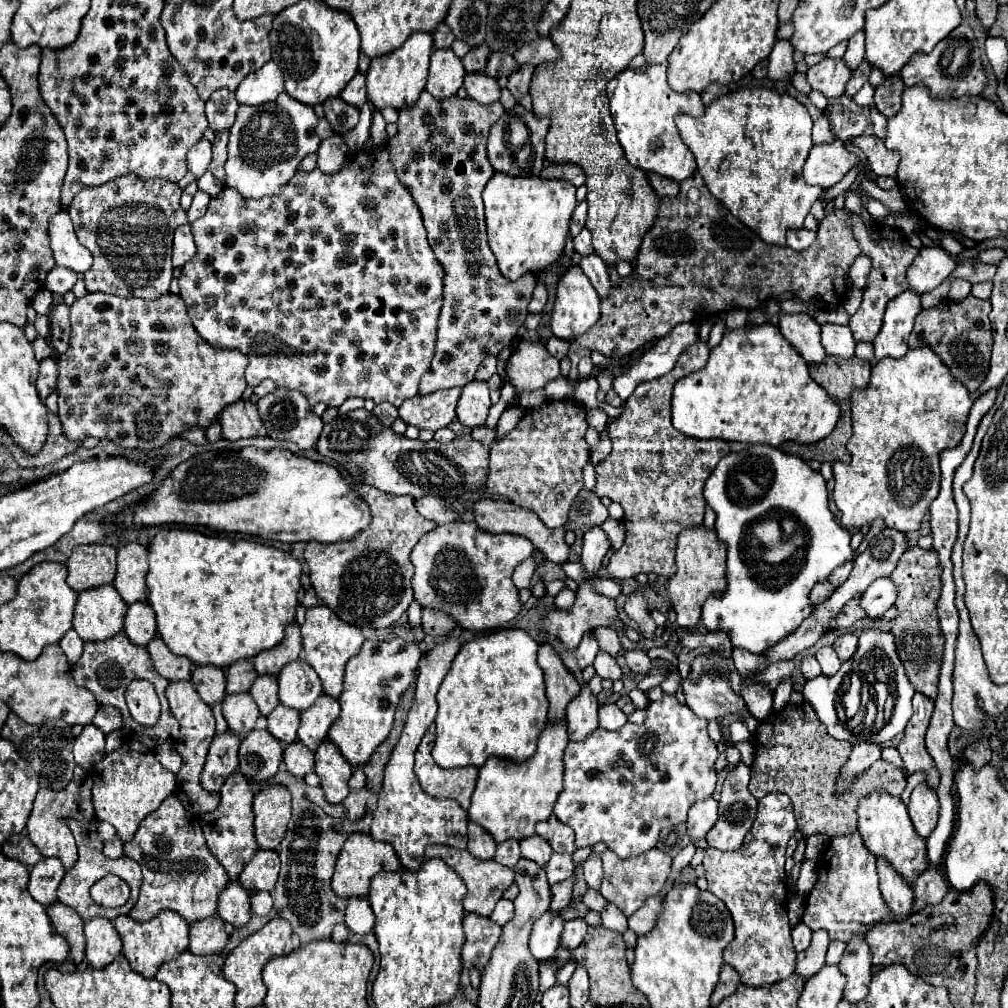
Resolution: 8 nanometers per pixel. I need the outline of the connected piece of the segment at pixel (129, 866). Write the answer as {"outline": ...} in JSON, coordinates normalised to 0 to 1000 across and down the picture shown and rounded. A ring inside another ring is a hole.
{"outline":[[[67,813],[65,818],[69,820],[69,824],[71,824],[73,830],[75,830],[77,854],[75,854],[75,858],[73,858],[69,864],[65,864],[65,868],[63,868],[63,872],[62,872],[60,880],[58,880],[58,892],[60,892],[60,896],[63,896],[63,898],[71,900],[73,904],[77,904],[83,914],[89,914],[89,912],[93,912],[93,910],[103,910],[103,912],[107,912],[107,914],[113,914],[117,908],[125,908],[125,906],[133,900],[133,896],[135,896],[135,892],[137,892],[139,860],[137,860],[131,852],[127,852],[127,850],[105,852],[105,848],[101,846],[101,832],[97,830],[97,824],[95,824],[95,814],[77,816],[77,814]],[[107,866],[117,868],[119,872],[123,872],[123,874],[129,878],[129,892],[127,892],[127,896],[121,898],[121,900],[115,900],[115,902],[95,900],[95,896],[91,896],[91,890],[89,890],[89,880],[91,880],[97,872],[101,872],[103,868],[107,868]]]}

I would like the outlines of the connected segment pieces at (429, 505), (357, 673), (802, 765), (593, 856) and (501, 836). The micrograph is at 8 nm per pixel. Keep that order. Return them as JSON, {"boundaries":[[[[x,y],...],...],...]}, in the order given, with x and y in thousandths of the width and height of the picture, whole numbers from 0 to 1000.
{"boundaries":[[[[419,493],[413,497],[413,505],[419,513],[425,513],[427,517],[438,521],[452,515],[452,509],[440,501],[437,493]]],[[[399,632],[389,636],[363,634],[357,648],[343,658],[341,686],[335,693],[339,707],[329,719],[325,735],[335,741],[335,745],[349,761],[363,759],[373,741],[387,729],[391,705],[399,688],[415,674],[415,668],[411,666],[415,664],[419,650],[421,648],[417,646],[415,638],[401,636]]],[[[800,695],[796,699],[780,699],[776,705],[764,705],[764,711],[756,713],[748,725],[746,739],[748,755],[744,761],[746,769],[742,785],[750,793],[756,793],[768,785],[780,787],[786,793],[792,824],[798,830],[810,826],[821,830],[843,828],[849,824],[849,801],[855,791],[863,789],[865,785],[879,785],[885,791],[893,791],[899,781],[899,769],[891,761],[873,753],[865,757],[857,767],[853,767],[835,791],[829,791],[829,777],[835,761],[845,747],[845,737],[823,731],[819,721],[813,719],[806,699]]],[[[585,846],[585,850],[579,854],[579,870],[583,880],[595,882],[595,872],[597,872],[597,852],[593,846]]],[[[546,721],[536,727],[532,747],[520,757],[508,757],[504,753],[488,751],[476,761],[474,777],[468,789],[468,799],[464,803],[464,814],[476,818],[484,824],[492,836],[502,832],[518,834],[530,828],[530,820],[534,814],[542,814],[548,809],[550,797],[556,789],[556,779],[560,771],[558,749],[560,741],[563,739],[563,723],[560,721]]]]}

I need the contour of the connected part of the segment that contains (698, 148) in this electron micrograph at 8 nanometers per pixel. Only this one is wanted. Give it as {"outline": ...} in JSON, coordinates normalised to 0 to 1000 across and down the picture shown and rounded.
{"outline":[[[732,88],[728,92],[710,96],[700,112],[690,118],[673,114],[671,124],[677,140],[683,144],[690,158],[692,172],[696,174],[702,189],[740,225],[744,225],[758,241],[778,245],[780,229],[794,227],[804,205],[817,191],[815,186],[802,184],[796,176],[796,164],[806,148],[806,118],[796,102],[784,94],[772,94],[764,88]]]}

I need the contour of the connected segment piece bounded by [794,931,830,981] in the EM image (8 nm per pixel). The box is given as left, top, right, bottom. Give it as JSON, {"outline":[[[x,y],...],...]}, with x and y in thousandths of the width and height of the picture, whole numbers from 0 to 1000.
{"outline":[[[810,924],[806,928],[806,936],[800,943],[794,943],[790,949],[790,961],[788,965],[794,967],[798,973],[802,973],[806,967],[810,967],[817,959],[817,949],[821,941],[821,926],[819,924]]]}

